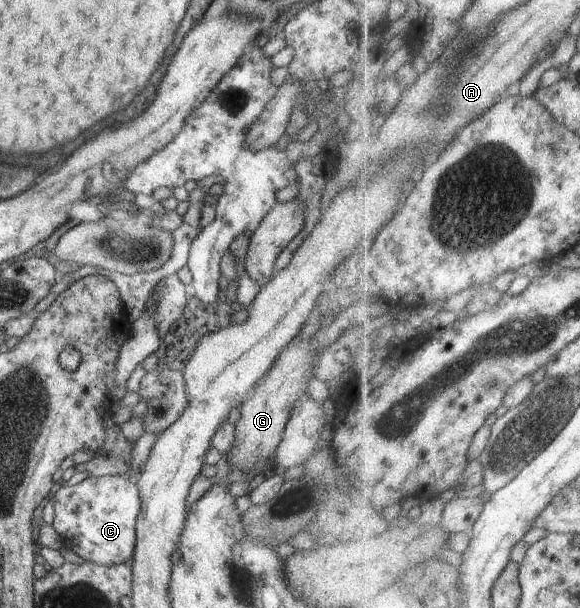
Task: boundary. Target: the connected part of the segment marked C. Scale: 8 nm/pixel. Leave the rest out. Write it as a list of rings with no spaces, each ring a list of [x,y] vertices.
[[[127,475],[88,476],[76,485],[62,485],[53,493],[52,501],[52,526],[67,549],[71,549],[87,562],[102,566],[118,566],[133,557],[136,521],[141,513],[141,498],[136,479]]]

